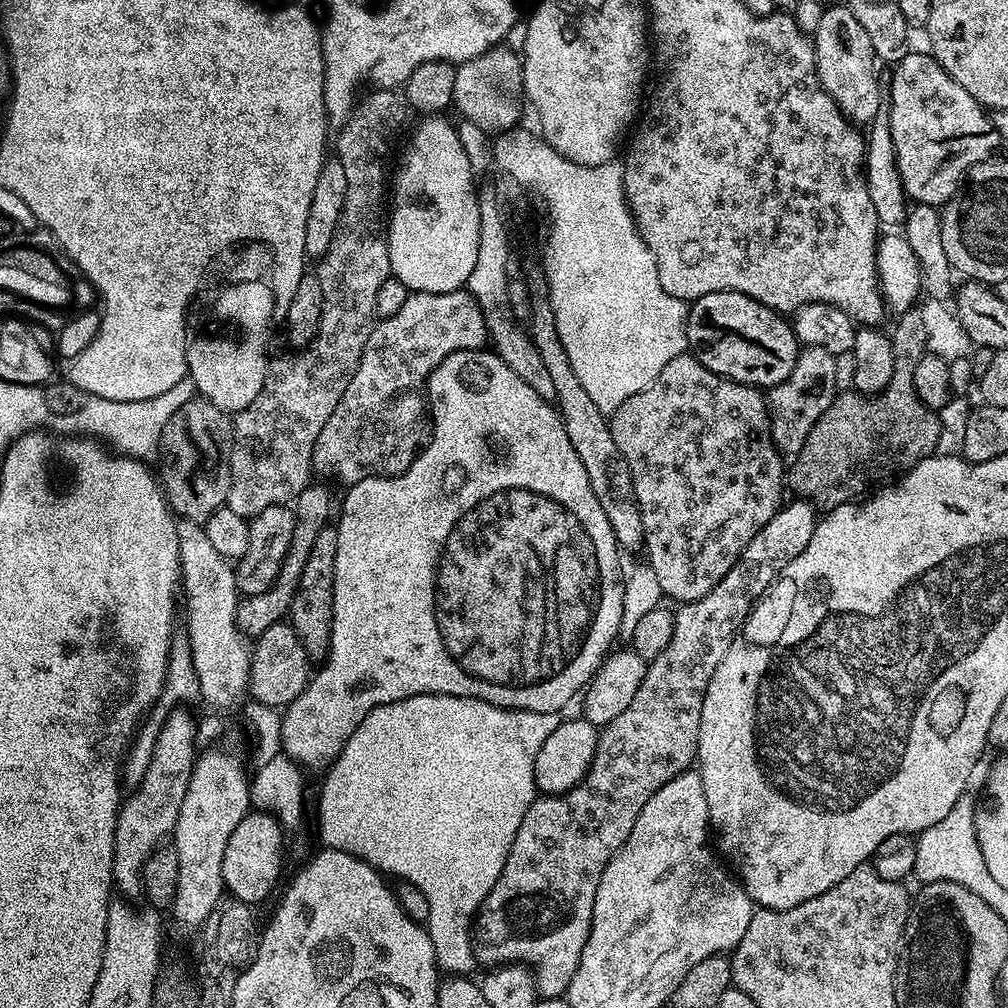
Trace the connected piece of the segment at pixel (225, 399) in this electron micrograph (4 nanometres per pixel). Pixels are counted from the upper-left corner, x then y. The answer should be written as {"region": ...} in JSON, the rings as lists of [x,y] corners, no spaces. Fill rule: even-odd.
{"region":[[[245,287],[232,288],[220,300],[220,309],[228,316],[241,320],[242,340],[239,345],[225,343],[221,338],[214,340],[193,339],[188,346],[187,375],[196,383],[196,388],[203,399],[218,406],[225,414],[235,414],[250,406],[258,398],[261,387],[261,373],[266,369],[266,360],[260,357],[261,349],[257,342],[264,340],[266,329],[264,323],[274,316],[271,295],[254,294]],[[257,346],[257,349],[256,349]]]}

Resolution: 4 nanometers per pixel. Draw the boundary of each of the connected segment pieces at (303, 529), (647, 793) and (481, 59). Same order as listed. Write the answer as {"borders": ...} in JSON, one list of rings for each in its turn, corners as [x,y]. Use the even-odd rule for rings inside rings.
{"borders":[[[[305,485],[294,502],[295,526],[291,544],[285,552],[283,565],[275,580],[264,589],[263,592],[251,593],[237,603],[236,606],[236,626],[237,631],[243,635],[250,635],[255,638],[264,633],[270,625],[281,621],[288,613],[288,608],[292,604],[293,595],[299,584],[302,570],[305,568],[306,558],[309,557],[310,550],[313,549],[314,539],[321,529],[325,527],[326,520],[322,516],[326,515],[330,508],[330,492],[320,485]]],[[[807,501],[792,503],[785,503],[774,518],[770,518],[770,522],[754,534],[750,546],[746,546],[734,566],[730,566],[726,578],[722,578],[710,594],[697,601],[681,603],[675,609],[668,644],[648,664],[642,684],[638,686],[638,694],[634,694],[634,702],[630,702],[618,718],[599,729],[592,764],[579,784],[560,795],[537,795],[530,810],[526,810],[526,818],[522,818],[522,826],[518,826],[518,834],[510,846],[502,874],[498,882],[494,882],[490,894],[486,894],[480,903],[480,911],[474,917],[474,951],[481,965],[536,964],[534,979],[536,991],[541,997],[560,998],[567,993],[590,934],[594,894],[602,878],[602,870],[606,870],[612,855],[624,845],[626,838],[630,838],[630,830],[634,830],[634,822],[638,822],[642,806],[646,806],[646,802],[650,802],[650,798],[654,798],[654,794],[674,777],[693,767],[706,686],[714,670],[718,670],[722,654],[726,654],[730,642],[740,631],[740,625],[748,619],[757,600],[767,592],[768,585],[779,576],[788,561],[802,551],[814,534],[818,523],[815,509]]],[[[505,46],[489,48],[480,56],[459,61],[455,65],[456,77],[452,91],[452,104],[476,128],[491,134],[503,134],[515,127],[520,116],[516,104],[508,100],[504,93],[504,79],[508,76],[508,67],[512,64],[512,52]]]]}

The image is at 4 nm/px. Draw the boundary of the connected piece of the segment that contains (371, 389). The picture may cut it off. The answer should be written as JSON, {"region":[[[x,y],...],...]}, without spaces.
{"region":[[[467,290],[446,294],[413,292],[395,306],[393,316],[386,317],[372,333],[369,331],[363,337],[356,371],[342,388],[343,395],[348,395],[348,404],[344,398],[337,399],[335,410],[327,413],[319,425],[311,467],[317,468],[320,474],[326,474],[329,468],[340,468],[340,472],[352,468],[352,444],[362,444],[360,431],[364,423],[391,396],[398,395],[415,380],[427,380],[428,375],[450,354],[474,352],[489,343],[490,333],[482,310]]]}

